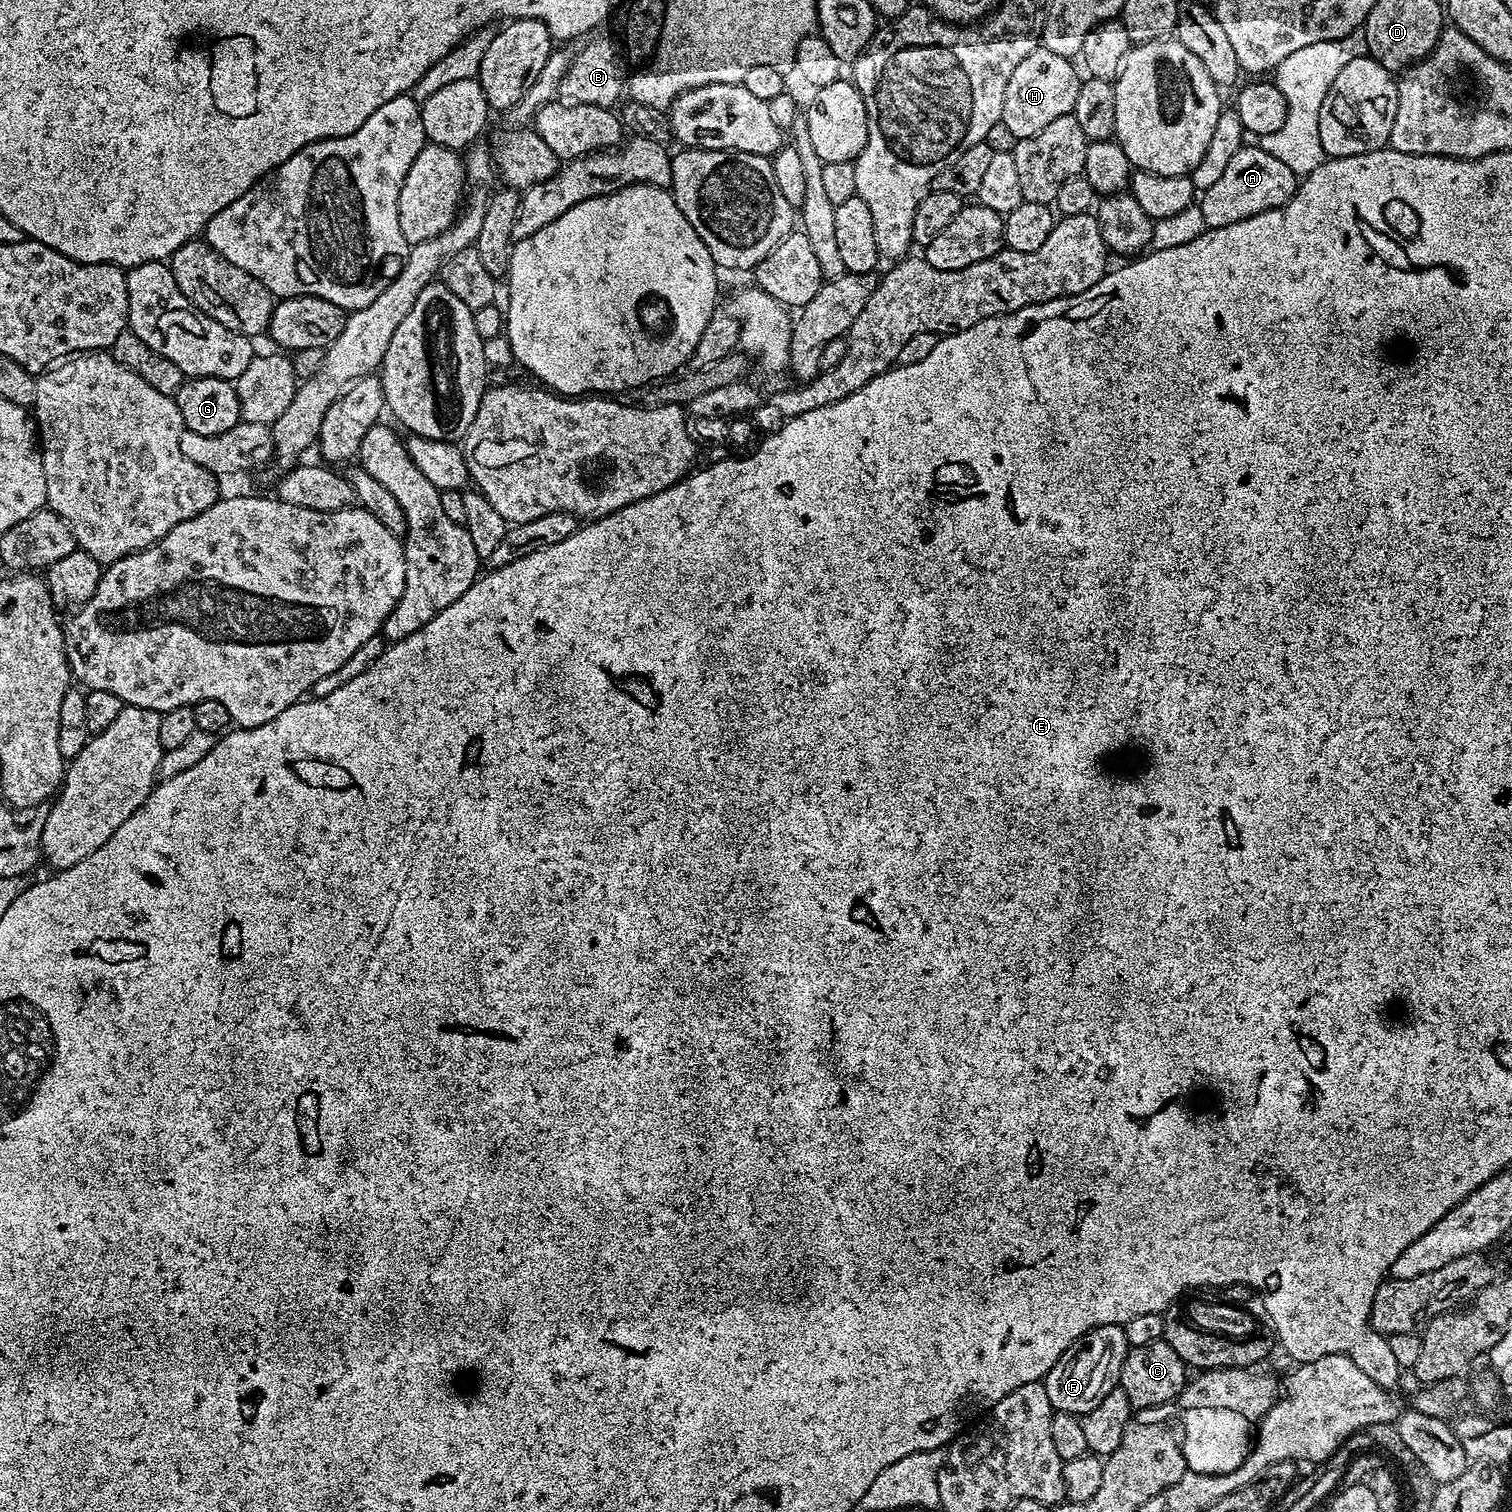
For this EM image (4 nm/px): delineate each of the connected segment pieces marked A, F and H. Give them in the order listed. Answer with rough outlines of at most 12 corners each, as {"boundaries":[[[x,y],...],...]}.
{"boundaries":[[[1241,146],[1199,193],[1206,226],[1274,210],[1298,177],[1259,146]],[[1118,1324],[1074,1341],[1042,1381],[1053,1409],[1079,1417],[1118,1387]],[[1036,47],[1018,62],[1000,115],[1013,141],[1075,113],[1082,76]]]}

